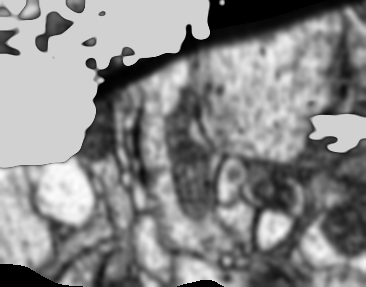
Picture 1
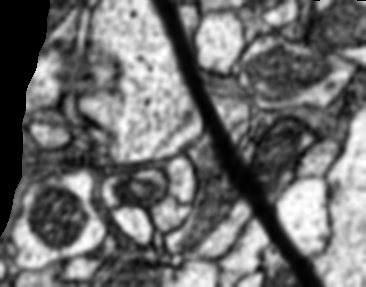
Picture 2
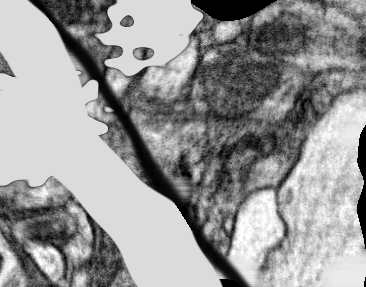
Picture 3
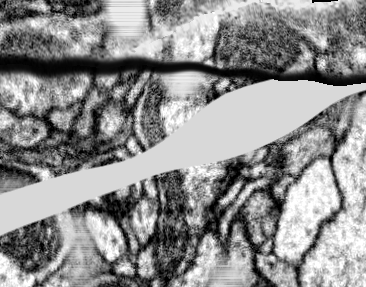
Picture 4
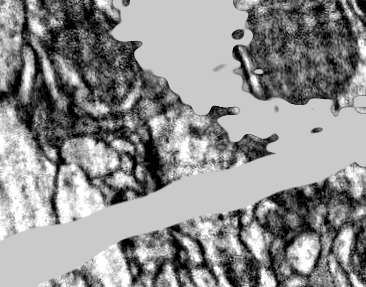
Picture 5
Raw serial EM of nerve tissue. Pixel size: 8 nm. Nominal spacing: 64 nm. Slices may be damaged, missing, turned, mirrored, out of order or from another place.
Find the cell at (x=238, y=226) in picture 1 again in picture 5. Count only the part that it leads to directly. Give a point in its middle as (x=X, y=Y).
(x=255, y=239)

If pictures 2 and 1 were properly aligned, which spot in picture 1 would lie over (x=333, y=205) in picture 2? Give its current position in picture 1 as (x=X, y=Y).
(x=35, y=171)

